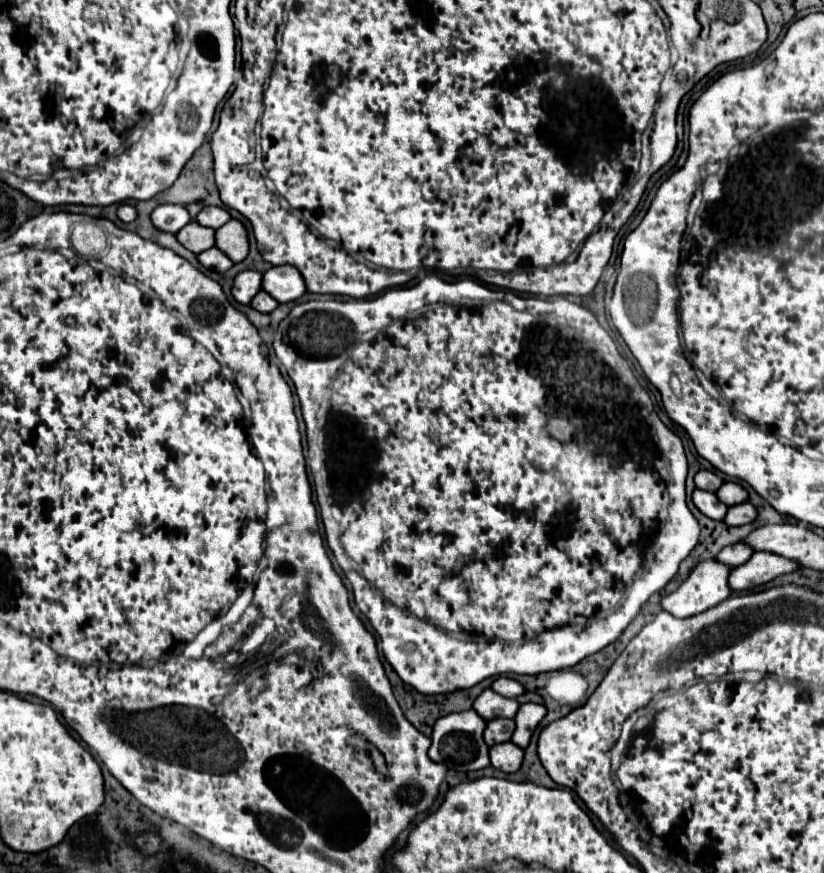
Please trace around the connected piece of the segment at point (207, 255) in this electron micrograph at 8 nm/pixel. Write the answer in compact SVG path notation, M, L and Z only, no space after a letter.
M213 246L213 248L205 250L205 252L201 252L201 254L199 254L199 262L201 262L203 266L211 268L211 270L221 272L221 274L227 272L227 270L233 266L233 262L225 256L225 252L219 252L217 246Z

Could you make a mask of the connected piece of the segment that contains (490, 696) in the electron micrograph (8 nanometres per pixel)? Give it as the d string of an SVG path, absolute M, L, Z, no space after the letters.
M487 688L477 696L473 708L485 720L491 720L491 718L515 718L519 702L513 700L513 698L505 698L501 694L493 692L491 688Z

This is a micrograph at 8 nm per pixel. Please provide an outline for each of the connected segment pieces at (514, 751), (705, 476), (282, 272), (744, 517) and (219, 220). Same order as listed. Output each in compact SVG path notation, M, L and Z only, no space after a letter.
M501 742L491 746L491 766L501 772L517 772L523 762L523 748L513 742Z
M699 470L699 472L695 474L695 486L697 486L699 490L717 492L717 488L721 488L721 484L723 484L721 476L717 476L717 474L711 472L711 470Z
M275 266L263 274L263 290L267 290L277 302L293 302L301 298L307 288L303 276L293 266Z
M743 502L737 506L731 506L727 516L725 516L725 524L729 526L743 526L749 524L757 518L757 508L751 502Z
M203 206L203 210L197 214L195 220L197 220L199 224L203 224L203 226L209 226L209 228L217 230L217 228L221 228L225 222L229 222L231 216L229 216L229 212L227 212L225 208L219 208L219 206Z

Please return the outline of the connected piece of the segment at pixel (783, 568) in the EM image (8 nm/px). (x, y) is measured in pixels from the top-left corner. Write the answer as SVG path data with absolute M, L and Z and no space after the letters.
M755 552L749 562L737 566L731 572L729 582L731 582L733 590L749 590L749 588L765 584L781 574L789 574L797 568L799 568L799 564L785 556L777 556L771 552Z

